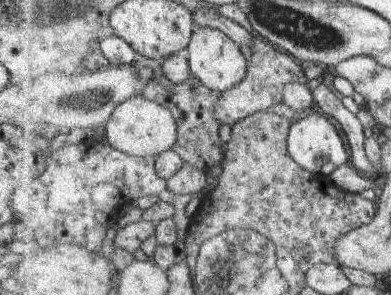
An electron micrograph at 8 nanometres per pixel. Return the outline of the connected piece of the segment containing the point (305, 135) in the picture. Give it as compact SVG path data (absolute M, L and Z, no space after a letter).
M316 107L311 114L304 116L291 125L287 146L289 154L296 160L296 163L300 164L300 167L328 179L336 169L351 161L348 151L346 151L346 145L344 145L344 139L340 137L338 129Z

